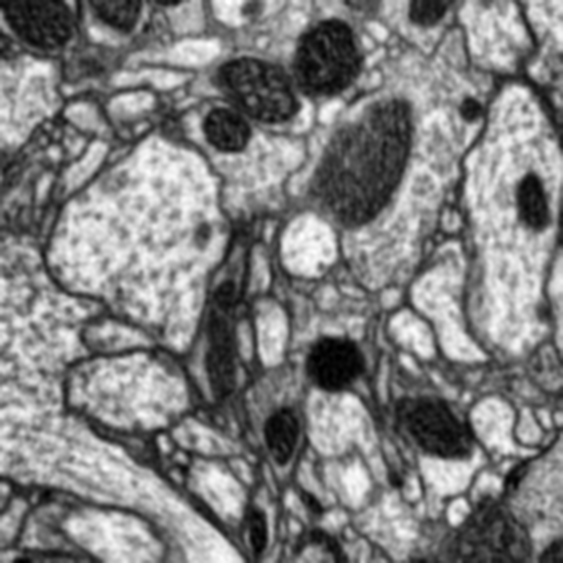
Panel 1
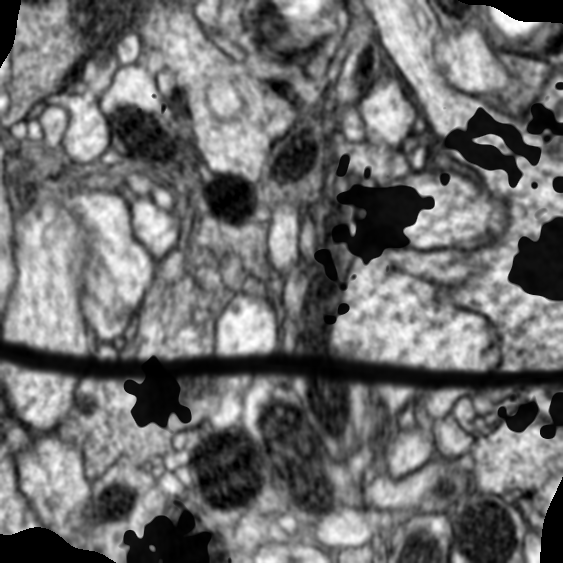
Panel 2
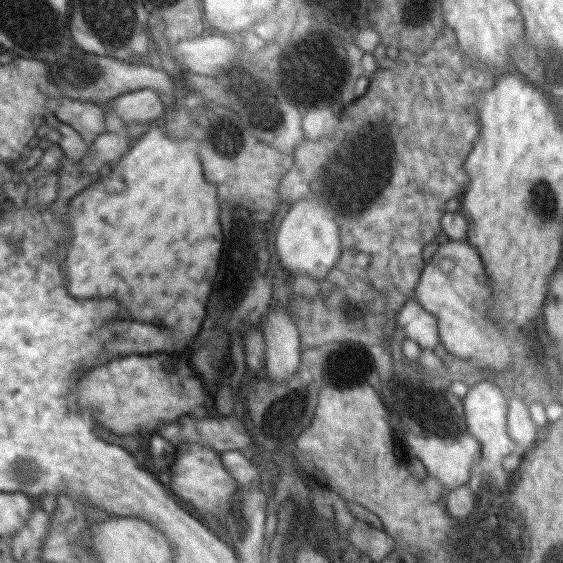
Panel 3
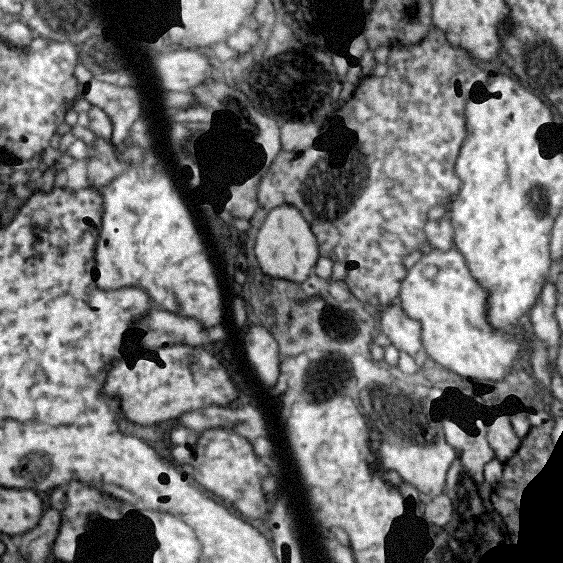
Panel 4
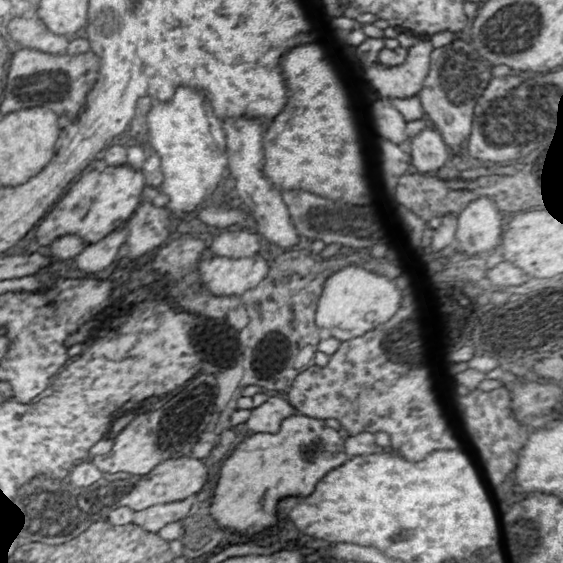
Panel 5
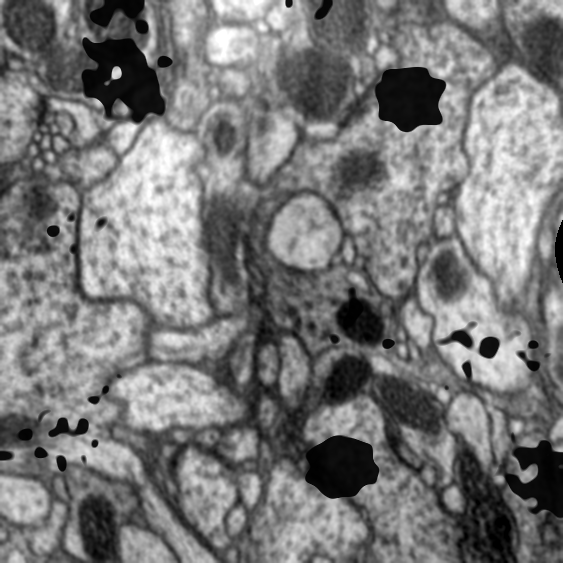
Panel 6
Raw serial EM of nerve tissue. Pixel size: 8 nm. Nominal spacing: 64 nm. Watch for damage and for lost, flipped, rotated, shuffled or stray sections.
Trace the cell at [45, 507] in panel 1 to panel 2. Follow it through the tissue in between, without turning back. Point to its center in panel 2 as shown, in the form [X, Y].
[527, 73]

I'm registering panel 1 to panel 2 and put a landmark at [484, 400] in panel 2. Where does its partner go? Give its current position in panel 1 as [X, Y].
[48, 163]

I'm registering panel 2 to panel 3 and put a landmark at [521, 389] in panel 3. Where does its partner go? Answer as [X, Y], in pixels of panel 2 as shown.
[47, 153]

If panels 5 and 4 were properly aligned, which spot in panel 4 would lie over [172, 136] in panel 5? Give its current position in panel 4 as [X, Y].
[164, 397]

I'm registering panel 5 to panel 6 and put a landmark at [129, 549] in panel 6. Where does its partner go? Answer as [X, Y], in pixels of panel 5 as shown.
[30, 125]

